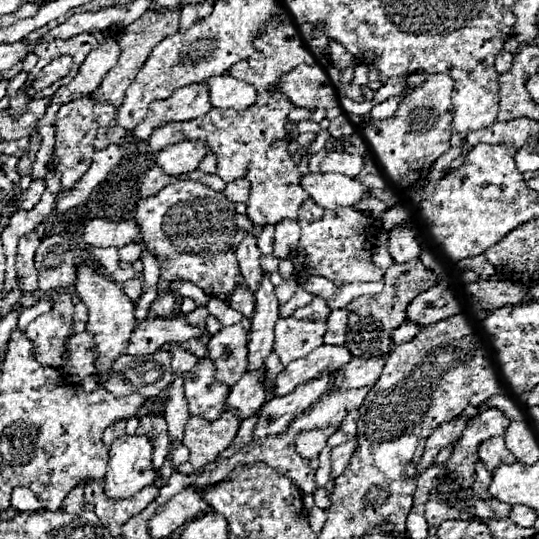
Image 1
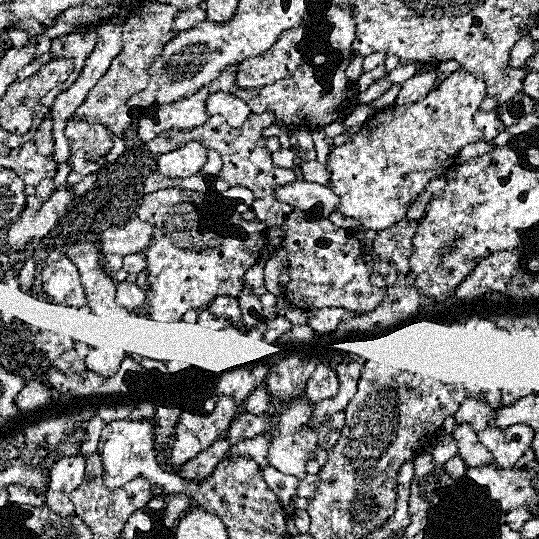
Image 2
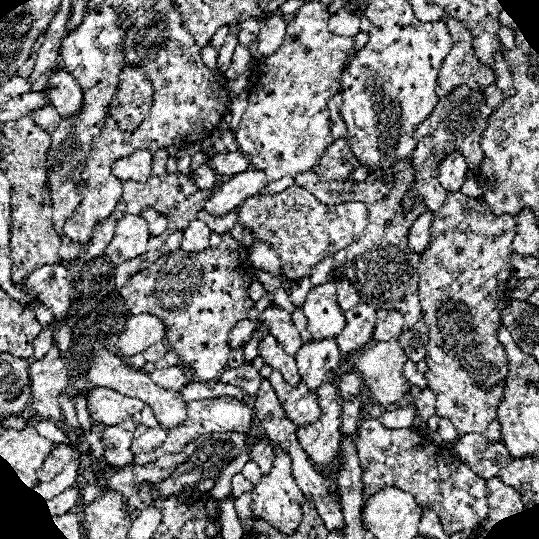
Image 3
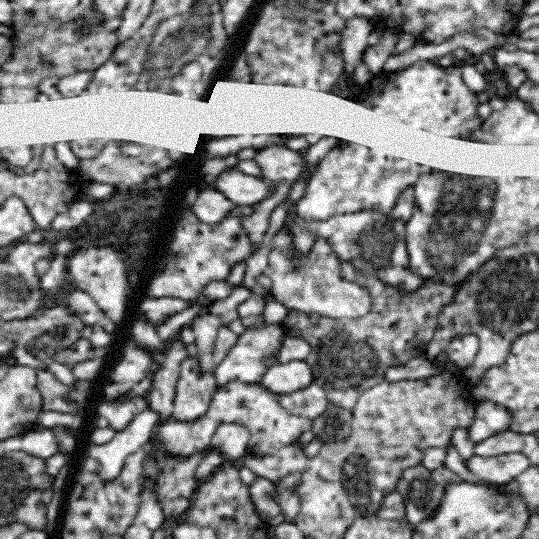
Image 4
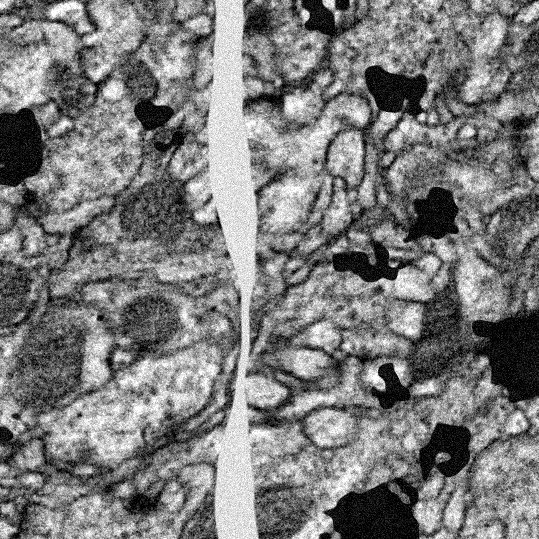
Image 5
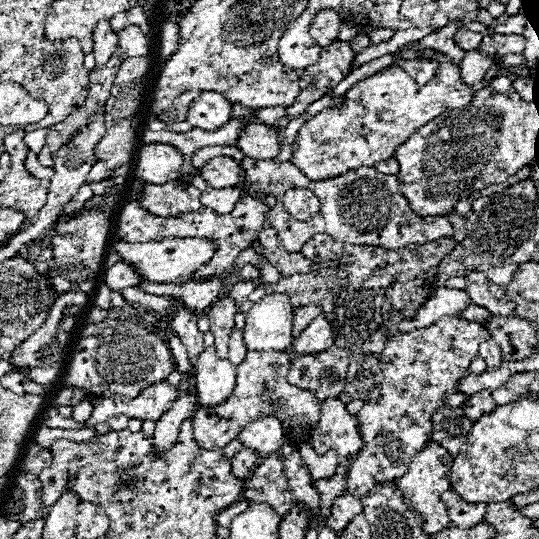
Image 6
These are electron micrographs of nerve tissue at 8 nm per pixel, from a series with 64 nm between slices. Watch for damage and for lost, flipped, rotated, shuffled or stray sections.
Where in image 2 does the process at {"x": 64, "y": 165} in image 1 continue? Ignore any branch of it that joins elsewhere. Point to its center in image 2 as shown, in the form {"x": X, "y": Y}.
{"x": 90, "y": 141}

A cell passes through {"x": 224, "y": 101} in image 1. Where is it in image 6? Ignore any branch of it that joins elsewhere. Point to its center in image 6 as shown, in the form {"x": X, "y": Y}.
{"x": 211, "y": 110}

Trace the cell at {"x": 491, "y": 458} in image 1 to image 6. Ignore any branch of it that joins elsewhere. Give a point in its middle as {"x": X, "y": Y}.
{"x": 493, "y": 353}

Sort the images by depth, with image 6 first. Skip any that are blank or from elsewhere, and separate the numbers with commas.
6, 5, 4, 3, 2, 1

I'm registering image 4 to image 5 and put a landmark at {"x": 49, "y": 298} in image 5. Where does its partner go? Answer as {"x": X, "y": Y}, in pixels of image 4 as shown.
{"x": 456, "y": 284}

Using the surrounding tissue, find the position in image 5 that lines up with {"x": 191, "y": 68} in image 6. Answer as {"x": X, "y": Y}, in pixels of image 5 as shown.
{"x": 341, "y": 469}

